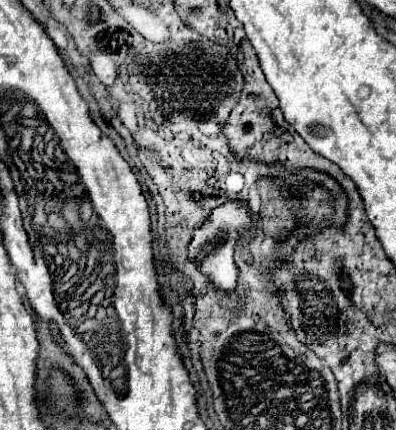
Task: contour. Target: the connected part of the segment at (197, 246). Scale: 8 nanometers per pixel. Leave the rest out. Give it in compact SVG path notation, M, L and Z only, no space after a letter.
M233 198L227 200L221 206L215 206L205 220L193 230L193 238L189 242L189 260L193 260L199 268L199 272L217 288L223 292L233 292L239 284L239 268L235 262L235 248L239 244L241 234L255 228L255 224L263 224L263 214L253 212L249 202Z

